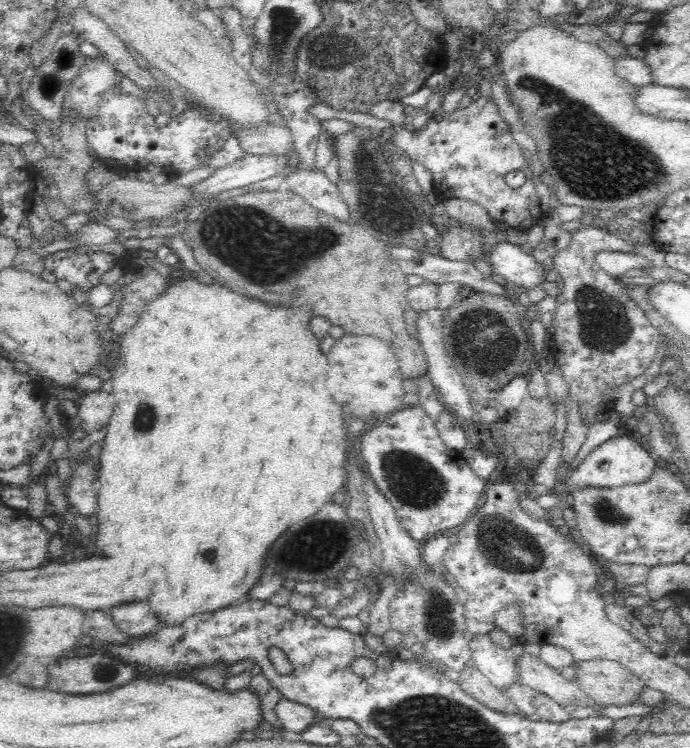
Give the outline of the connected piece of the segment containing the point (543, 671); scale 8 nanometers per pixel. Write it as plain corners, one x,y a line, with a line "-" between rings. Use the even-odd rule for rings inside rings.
525,652
517,660
517,665
518,682
556,700
567,710
570,719
596,716
595,700
574,682
564,679
561,672
544,663
539,656

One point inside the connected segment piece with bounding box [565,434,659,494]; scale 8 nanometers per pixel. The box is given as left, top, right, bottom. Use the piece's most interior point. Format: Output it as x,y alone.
621,460

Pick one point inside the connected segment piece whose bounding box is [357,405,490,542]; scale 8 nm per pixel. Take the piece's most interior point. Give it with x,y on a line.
431,488

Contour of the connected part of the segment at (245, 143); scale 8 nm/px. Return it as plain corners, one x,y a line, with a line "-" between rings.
286,125
237,128
234,135
248,155
283,155
293,144
293,134

